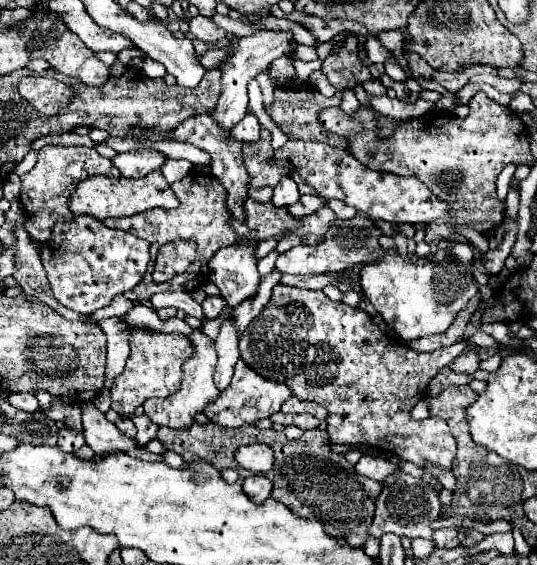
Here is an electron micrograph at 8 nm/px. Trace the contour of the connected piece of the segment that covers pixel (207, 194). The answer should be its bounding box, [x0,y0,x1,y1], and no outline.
[102,172,236,286]

